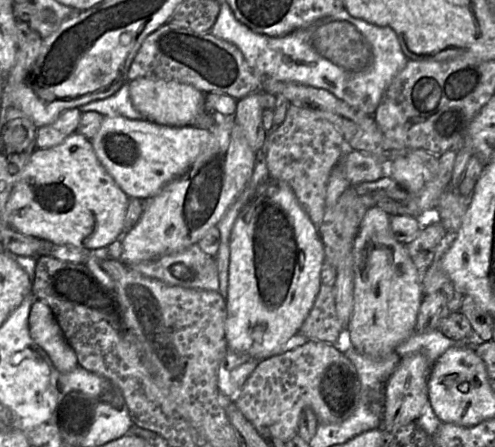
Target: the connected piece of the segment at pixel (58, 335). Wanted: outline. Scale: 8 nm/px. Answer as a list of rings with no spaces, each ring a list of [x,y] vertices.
[[[35,299],[28,318],[29,333],[33,341],[49,356],[55,368],[62,373],[75,369],[77,356],[67,343],[50,307]]]

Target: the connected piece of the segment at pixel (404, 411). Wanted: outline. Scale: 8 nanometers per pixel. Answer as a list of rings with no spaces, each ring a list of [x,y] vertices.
[[[414,353],[400,359],[385,385],[385,404],[382,415],[382,430],[391,431],[413,421],[417,421],[424,406],[429,402],[428,379],[433,364],[420,353]]]

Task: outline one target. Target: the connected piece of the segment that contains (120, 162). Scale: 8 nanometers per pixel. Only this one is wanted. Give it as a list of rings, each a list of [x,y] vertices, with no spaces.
[[[105,117],[97,134],[90,139],[95,154],[116,184],[129,198],[148,200],[167,183],[182,176],[209,144],[209,128],[172,127],[146,119]]]

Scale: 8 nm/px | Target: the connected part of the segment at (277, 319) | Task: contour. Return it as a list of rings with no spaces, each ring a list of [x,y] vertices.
[[[268,179],[260,185],[254,195],[249,199],[237,216],[229,238],[229,268],[228,268],[228,293],[226,302],[227,318],[225,322],[225,336],[228,349],[244,353],[251,359],[264,360],[284,353],[287,342],[299,333],[300,327],[308,316],[321,286],[321,269],[324,262],[324,246],[320,238],[318,227],[295,196],[292,188],[285,182]]]

